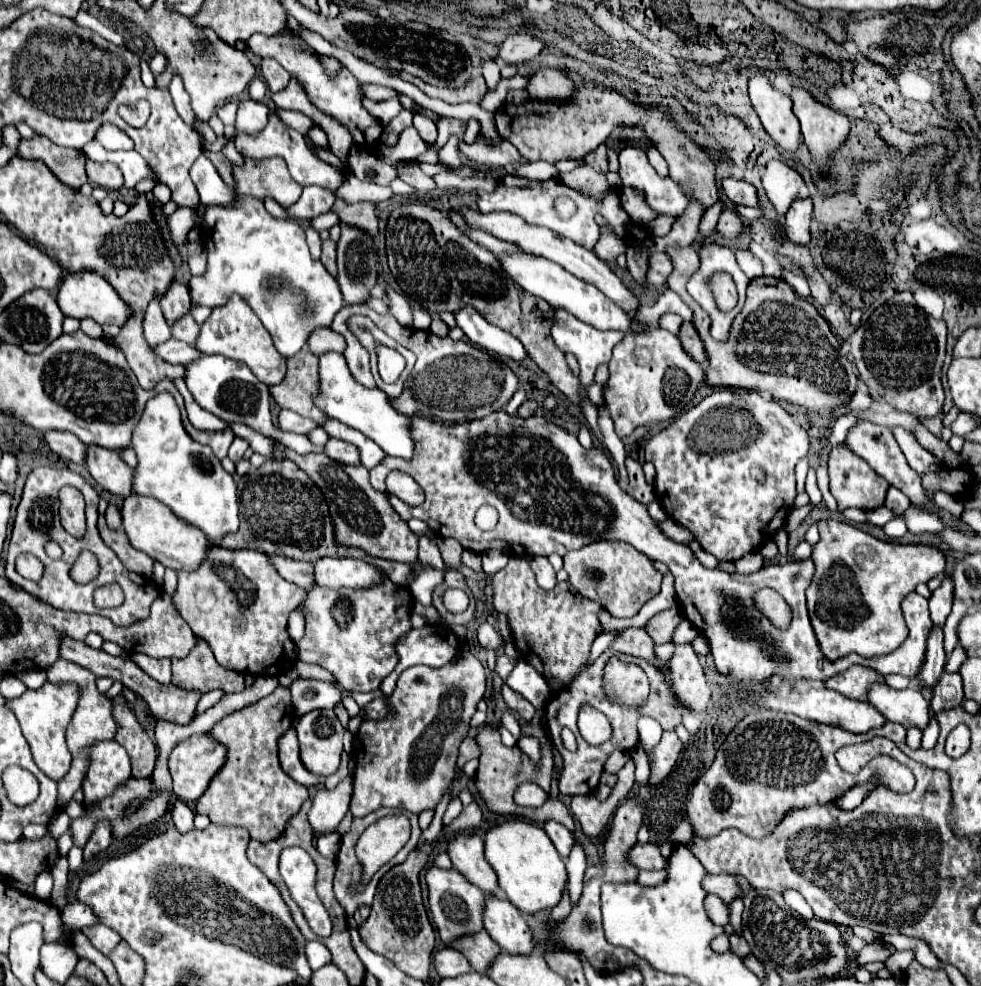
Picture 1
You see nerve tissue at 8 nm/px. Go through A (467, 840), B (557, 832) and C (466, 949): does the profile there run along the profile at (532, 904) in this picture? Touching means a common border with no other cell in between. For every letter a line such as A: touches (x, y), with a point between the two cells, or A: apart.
A: touches (488, 862)
B: touches (552, 842)
C: apart

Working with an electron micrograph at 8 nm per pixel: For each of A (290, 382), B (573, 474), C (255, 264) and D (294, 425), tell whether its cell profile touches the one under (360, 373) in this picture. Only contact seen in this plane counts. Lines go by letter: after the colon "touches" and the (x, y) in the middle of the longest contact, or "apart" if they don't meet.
A: apart
B: touches (454, 423)
C: touches (335, 315)
D: apart

